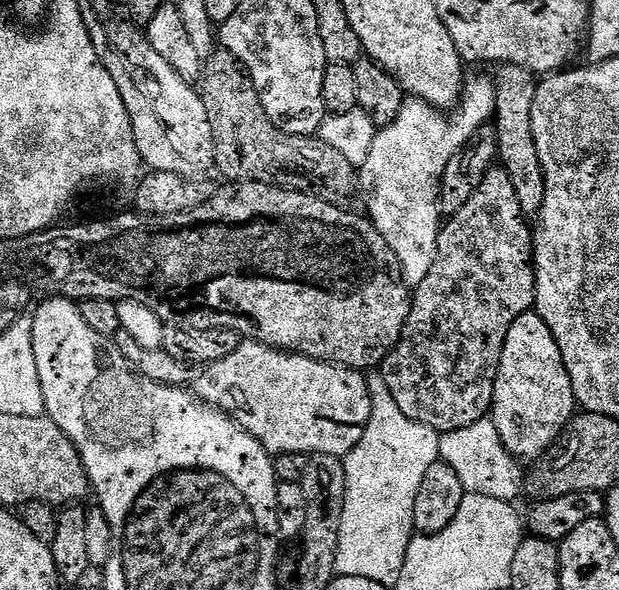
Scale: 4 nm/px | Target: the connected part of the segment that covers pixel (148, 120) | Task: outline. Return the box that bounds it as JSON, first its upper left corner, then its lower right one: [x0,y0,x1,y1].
[107,23,216,177]

